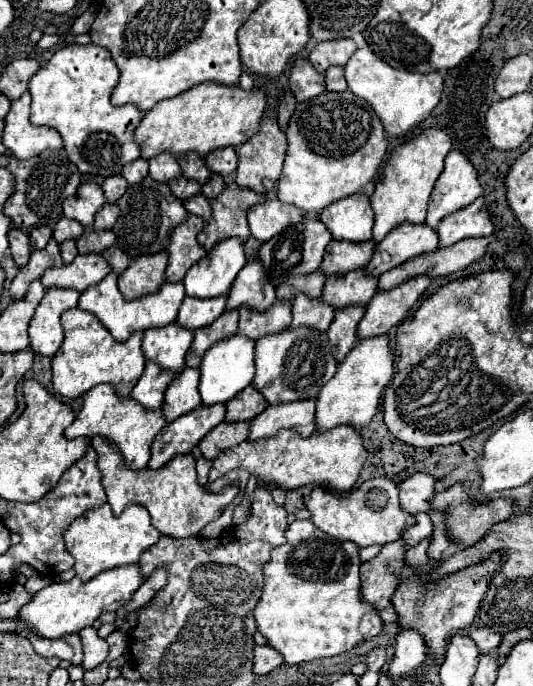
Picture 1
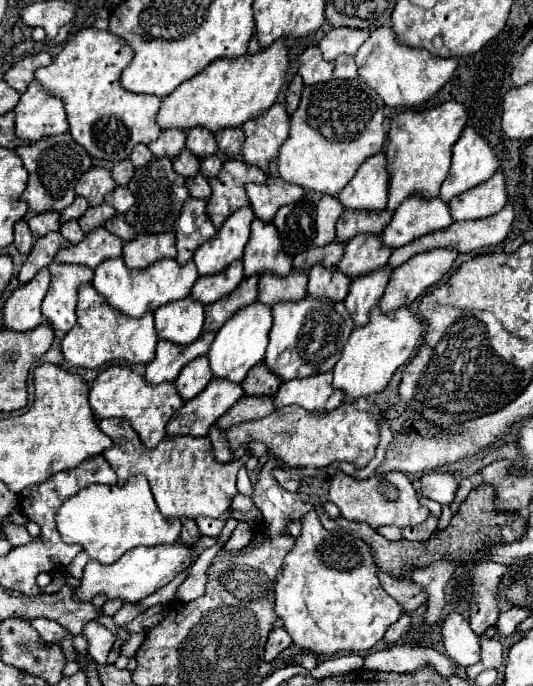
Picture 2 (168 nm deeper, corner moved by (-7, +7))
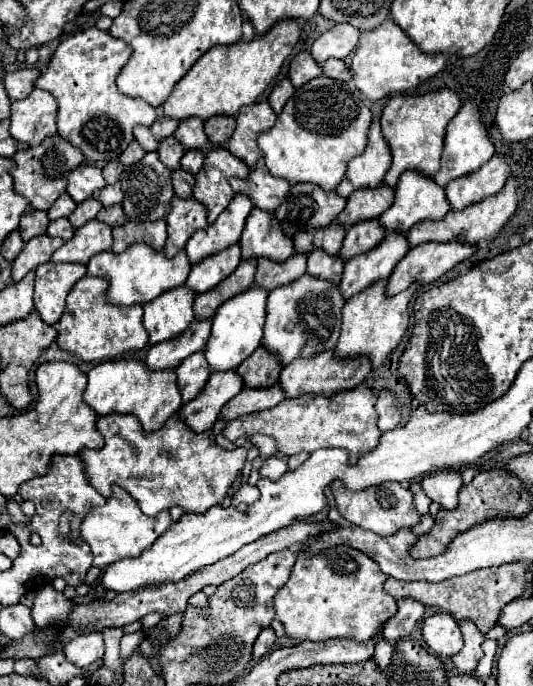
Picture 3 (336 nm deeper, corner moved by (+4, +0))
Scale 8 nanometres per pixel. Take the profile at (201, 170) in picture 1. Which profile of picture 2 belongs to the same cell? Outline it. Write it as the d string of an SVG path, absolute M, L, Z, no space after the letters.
M193 127L187 131L187 149L191 149L191 153L195 153L199 159L207 157L207 155L213 155L215 149L217 149L217 143L215 143L215 137L209 129L205 127Z

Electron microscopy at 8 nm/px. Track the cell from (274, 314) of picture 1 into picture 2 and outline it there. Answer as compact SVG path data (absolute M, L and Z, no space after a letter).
M293 271L287 277L275 277L273 273L263 273L259 277L259 301L273 307L281 301L303 299L307 291L307 273Z

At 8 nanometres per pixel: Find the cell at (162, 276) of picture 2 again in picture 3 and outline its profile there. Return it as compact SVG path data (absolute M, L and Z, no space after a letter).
M134 244L130 246L126 252L122 254L114 254L114 252L100 252L98 256L92 256L92 260L88 262L88 276L98 276L98 278L106 278L108 280L108 290L106 290L106 298L110 304L114 306L144 306L148 302L152 302L154 298L158 298L160 294L174 290L178 286L182 286L190 274L190 262L186 252L178 252L176 258L168 260L162 252L152 252L152 248L148 244Z

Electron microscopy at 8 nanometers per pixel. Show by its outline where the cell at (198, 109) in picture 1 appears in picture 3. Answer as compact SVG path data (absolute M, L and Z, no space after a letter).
M284 20L276 24L264 36L256 36L252 42L240 40L228 48L212 48L206 52L200 62L192 66L192 72L176 84L172 96L160 106L160 116L186 120L186 118L200 118L208 120L212 116L236 116L242 106L256 104L258 96L270 86L270 82L278 76L280 66L290 56L294 44L298 42L300 26L296 20Z

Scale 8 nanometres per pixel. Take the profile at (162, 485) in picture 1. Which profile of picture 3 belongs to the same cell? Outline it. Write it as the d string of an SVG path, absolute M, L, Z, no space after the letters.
M176 414L152 434L142 430L136 416L102 416L96 426L104 436L104 448L80 452L90 484L102 492L104 498L112 494L114 484L122 486L136 498L146 516L156 516L160 510L174 506L180 506L184 512L204 514L208 508L222 504L228 486L236 480L248 454L246 446L232 452L222 450L210 442L210 432L196 434L188 430Z

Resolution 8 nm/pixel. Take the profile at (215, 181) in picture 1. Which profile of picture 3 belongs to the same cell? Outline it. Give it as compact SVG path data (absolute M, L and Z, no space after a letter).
M188 150L188 152L184 154L184 158L182 158L182 168L184 168L186 172L190 172L190 174L200 172L202 164L204 164L204 154L202 154L200 150Z

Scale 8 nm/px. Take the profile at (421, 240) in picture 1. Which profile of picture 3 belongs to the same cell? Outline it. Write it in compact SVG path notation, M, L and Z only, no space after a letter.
M404 172L404 176L400 176L400 184L396 186L396 198L394 204L388 208L388 212L384 212L384 216L380 216L380 226L386 232L400 232L406 234L414 224L420 224L424 220L440 220L442 216L446 216L450 212L450 204L446 200L446 194L440 186L434 184L434 180L424 178L422 174L416 172Z

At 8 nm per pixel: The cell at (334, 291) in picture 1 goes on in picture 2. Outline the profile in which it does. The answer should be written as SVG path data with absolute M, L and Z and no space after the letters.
M361 233L359 237L351 239L349 245L345 245L345 255L337 267L353 279L387 265L391 253L393 249L385 247L381 237L371 237L371 233L365 235Z

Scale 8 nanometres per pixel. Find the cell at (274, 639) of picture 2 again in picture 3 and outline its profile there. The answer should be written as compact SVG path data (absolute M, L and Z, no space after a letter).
M264 628L264 630L260 632L260 636L258 636L256 644L254 644L254 652L252 652L254 660L262 660L262 658L270 652L270 648L272 648L274 640L276 640L274 630L272 630L272 628Z

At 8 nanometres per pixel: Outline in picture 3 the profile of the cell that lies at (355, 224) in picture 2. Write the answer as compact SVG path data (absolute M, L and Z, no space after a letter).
M382 184L376 190L360 190L348 198L344 212L336 218L336 224L350 228L364 220L378 220L394 202L394 192Z

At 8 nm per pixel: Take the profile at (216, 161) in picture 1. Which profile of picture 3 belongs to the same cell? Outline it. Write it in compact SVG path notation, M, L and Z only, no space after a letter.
M214 116L204 122L204 130L206 130L208 140L220 148L228 146L228 140L230 140L234 128L236 128L236 120L232 116Z

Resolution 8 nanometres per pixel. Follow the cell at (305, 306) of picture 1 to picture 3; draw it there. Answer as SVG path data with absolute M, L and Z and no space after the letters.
M314 250L308 256L308 274L314 278L322 278L328 280L330 284L338 286L342 280L342 270L344 270L344 262L340 260L340 256L330 256L324 250Z

